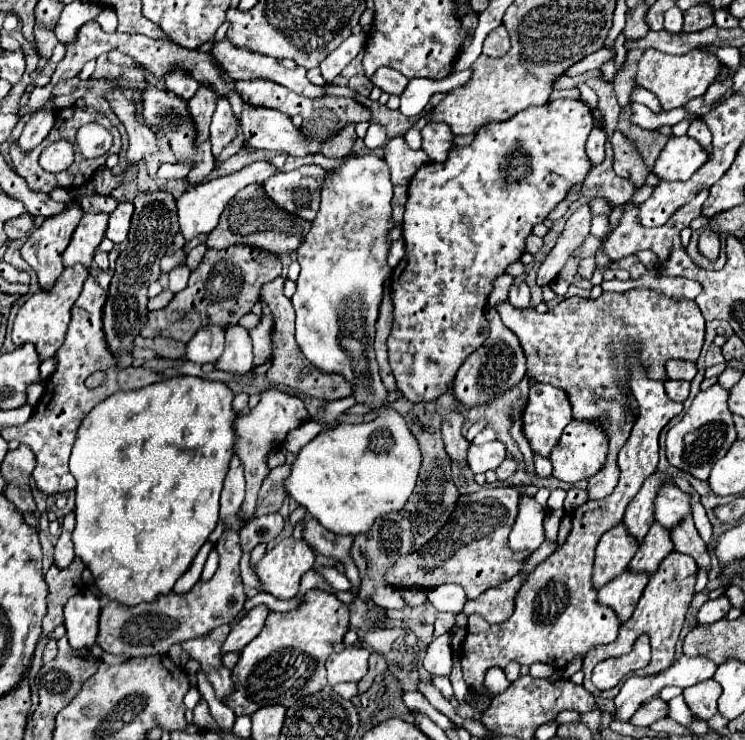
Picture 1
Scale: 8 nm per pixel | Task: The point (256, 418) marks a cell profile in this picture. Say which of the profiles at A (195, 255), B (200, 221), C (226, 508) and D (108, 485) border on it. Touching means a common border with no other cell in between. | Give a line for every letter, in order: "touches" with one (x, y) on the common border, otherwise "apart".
A: apart
B: apart
C: touches (244, 479)
D: touches (234, 435)

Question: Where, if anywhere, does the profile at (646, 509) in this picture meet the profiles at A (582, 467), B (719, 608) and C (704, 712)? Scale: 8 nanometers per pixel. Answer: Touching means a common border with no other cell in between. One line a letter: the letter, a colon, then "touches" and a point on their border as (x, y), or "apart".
A: apart
B: apart
C: apart

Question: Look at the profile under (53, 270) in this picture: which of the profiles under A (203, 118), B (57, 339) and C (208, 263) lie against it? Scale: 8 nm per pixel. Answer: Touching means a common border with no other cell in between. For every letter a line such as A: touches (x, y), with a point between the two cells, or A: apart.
A: apart
B: touches (55, 282)
C: apart

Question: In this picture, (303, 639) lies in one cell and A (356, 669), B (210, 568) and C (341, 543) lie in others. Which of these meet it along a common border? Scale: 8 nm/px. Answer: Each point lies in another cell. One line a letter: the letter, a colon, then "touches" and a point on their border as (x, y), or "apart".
A: touches (325, 663)
B: apart
C: apart

